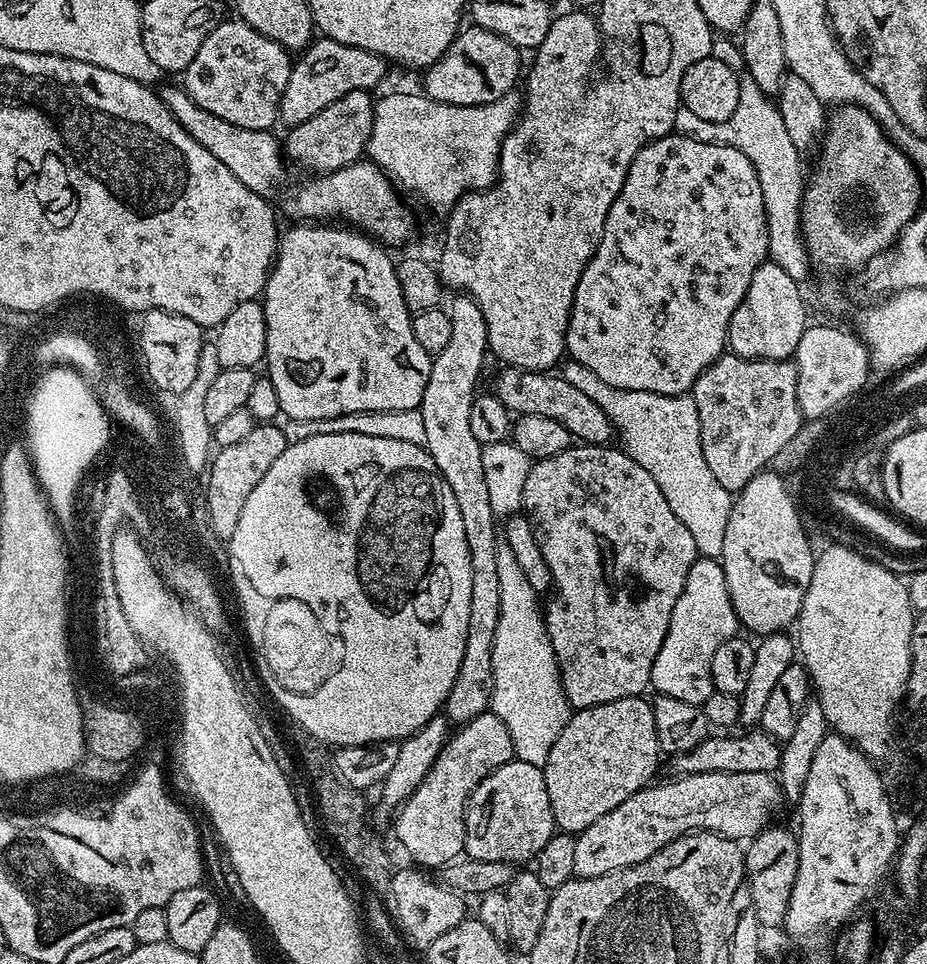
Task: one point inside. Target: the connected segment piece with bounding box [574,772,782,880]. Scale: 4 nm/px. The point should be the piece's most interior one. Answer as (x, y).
(738, 806)

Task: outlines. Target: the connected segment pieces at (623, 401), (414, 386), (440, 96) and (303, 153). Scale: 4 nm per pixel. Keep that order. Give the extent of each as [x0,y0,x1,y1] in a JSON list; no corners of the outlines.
[[560,358,734,558],[262,222,432,420],[423,26,521,108],[287,90,376,174]]

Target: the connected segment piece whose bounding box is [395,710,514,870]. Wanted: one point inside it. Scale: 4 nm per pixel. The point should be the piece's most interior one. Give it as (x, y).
(430, 824)

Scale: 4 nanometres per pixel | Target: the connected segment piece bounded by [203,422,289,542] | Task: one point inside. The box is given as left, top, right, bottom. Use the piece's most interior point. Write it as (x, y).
(233, 473)

